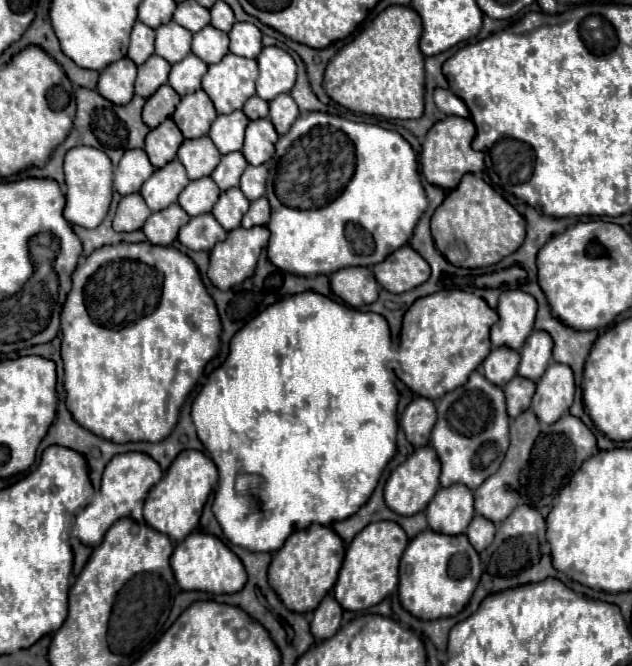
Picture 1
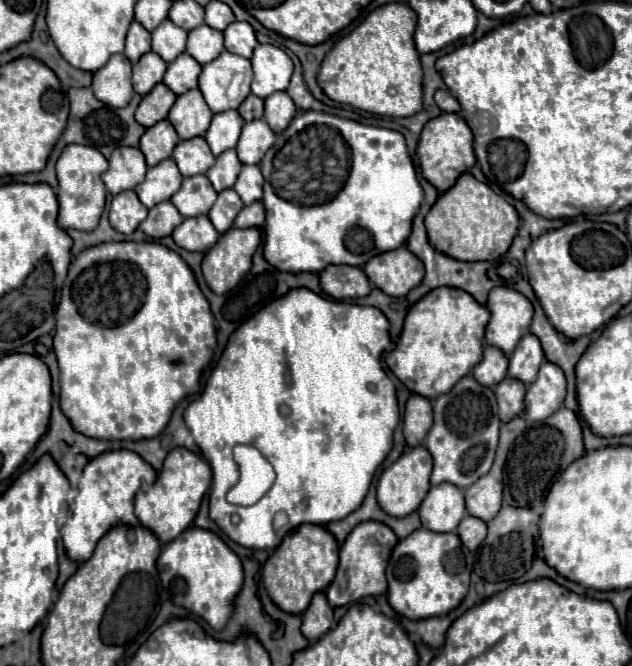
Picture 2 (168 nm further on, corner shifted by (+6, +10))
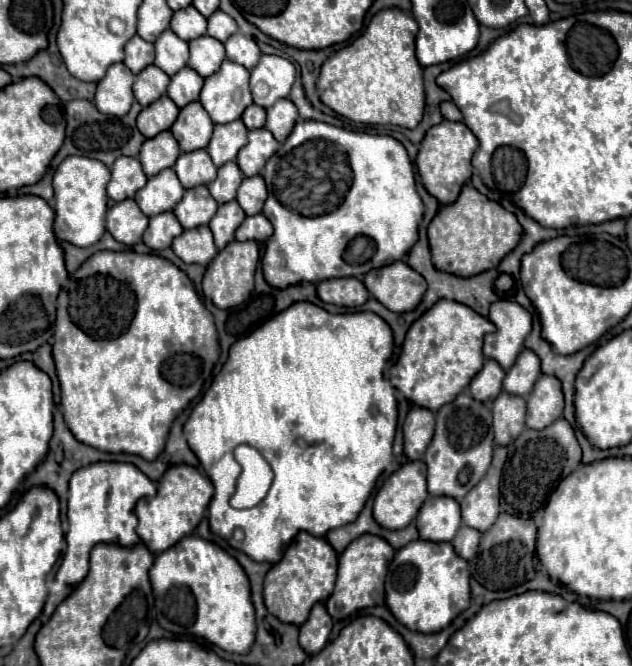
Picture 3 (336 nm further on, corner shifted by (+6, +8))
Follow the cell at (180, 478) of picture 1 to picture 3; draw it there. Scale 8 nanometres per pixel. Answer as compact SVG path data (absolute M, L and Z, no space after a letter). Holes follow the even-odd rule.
M175 464L171 466L157 484L157 494L153 498L143 498L135 506L135 514L139 518L137 534L151 552L159 554L179 542L183 536L193 534L197 524L201 522L205 508L213 496L213 484L209 478L199 472L195 466L189 464Z

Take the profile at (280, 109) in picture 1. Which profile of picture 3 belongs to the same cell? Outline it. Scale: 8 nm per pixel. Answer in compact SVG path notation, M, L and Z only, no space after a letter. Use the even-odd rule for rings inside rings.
M281 98L267 110L267 124L265 124L265 128L279 142L285 142L285 138L289 136L289 132L293 130L297 120L299 120L299 114L297 114L295 104L289 98Z

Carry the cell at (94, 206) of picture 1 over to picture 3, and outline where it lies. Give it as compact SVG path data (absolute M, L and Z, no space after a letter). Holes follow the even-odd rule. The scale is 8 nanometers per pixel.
M69 156L55 170L53 188L55 188L55 236L67 240L75 246L91 246L105 232L105 212L107 212L107 194L105 186L111 174L103 162L95 158Z

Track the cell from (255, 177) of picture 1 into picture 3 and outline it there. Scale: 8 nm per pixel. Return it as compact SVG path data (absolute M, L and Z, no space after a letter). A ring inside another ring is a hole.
M247 176L237 190L237 202L247 216L259 214L265 198L267 198L267 188L261 176Z

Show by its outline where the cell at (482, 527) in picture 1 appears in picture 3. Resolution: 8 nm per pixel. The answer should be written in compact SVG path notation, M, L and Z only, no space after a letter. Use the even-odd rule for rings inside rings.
M461 526L461 530L453 538L453 546L455 546L455 550L457 550L457 554L461 558L471 560L475 556L475 552L477 552L479 538L481 538L479 530L473 530L469 526Z

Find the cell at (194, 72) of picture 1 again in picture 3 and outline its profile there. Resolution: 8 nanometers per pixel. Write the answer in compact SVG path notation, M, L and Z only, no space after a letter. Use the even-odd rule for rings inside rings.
M189 66L181 68L175 76L171 76L171 84L167 88L167 96L179 106L183 108L185 104L199 100L199 92L203 86L203 78Z

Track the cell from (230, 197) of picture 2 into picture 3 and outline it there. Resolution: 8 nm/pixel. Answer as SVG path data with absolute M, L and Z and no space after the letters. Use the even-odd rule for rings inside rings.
M237 200L225 202L225 206L219 206L217 214L209 222L209 228L215 236L215 244L219 248L225 248L233 240L233 234L243 220L245 220L245 212L241 210Z

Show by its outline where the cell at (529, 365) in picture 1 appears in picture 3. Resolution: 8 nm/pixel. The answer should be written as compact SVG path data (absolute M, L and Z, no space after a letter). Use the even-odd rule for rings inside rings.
M521 350L517 356L517 362L507 370L507 376L503 378L503 388L517 396L527 396L533 390L535 380L541 374L541 360L533 350Z

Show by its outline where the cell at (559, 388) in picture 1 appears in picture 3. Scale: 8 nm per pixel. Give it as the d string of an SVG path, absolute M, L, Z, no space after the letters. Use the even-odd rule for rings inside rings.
M541 374L533 386L533 392L527 396L527 426L535 430L543 430L551 422L555 422L563 414L563 392L561 382L549 374Z

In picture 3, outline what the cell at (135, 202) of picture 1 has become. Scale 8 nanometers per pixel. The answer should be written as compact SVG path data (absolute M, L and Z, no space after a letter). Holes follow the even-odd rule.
M133 198L121 200L113 204L113 208L107 212L107 230L117 242L123 242L127 246L133 246L141 240L149 218L137 210L137 202Z

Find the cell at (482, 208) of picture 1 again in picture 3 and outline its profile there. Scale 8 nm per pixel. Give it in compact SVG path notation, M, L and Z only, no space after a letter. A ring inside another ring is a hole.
M465 184L461 188L457 202L443 204L439 208L427 232L433 264L439 270L467 278L483 270L495 268L501 262L501 258L507 256L517 246L523 228L513 212L505 210L499 202L489 200L471 184Z

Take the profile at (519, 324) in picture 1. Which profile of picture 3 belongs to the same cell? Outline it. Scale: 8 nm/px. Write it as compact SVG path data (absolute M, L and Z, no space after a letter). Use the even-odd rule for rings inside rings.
M497 300L489 308L489 320L495 324L495 332L485 336L483 354L509 370L531 330L531 314L513 300Z

